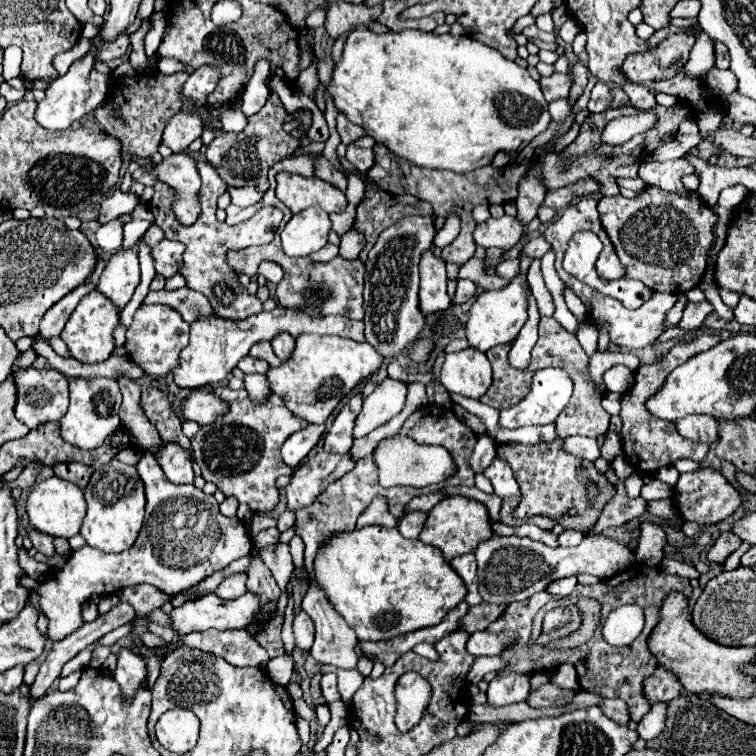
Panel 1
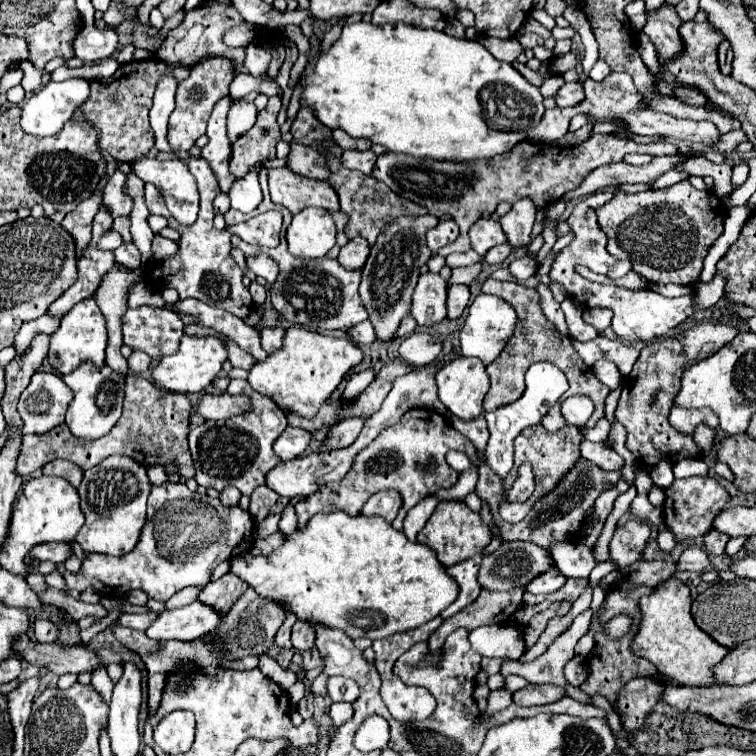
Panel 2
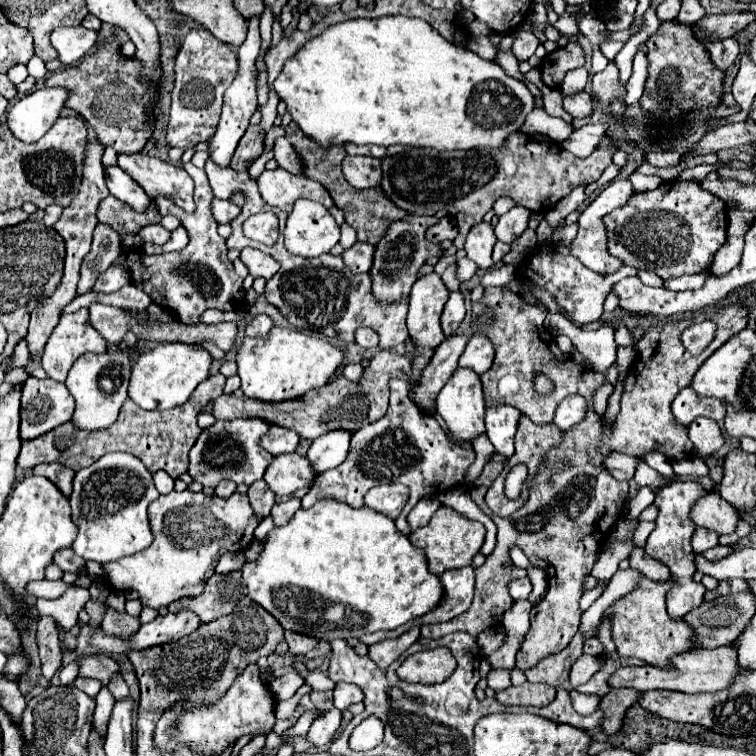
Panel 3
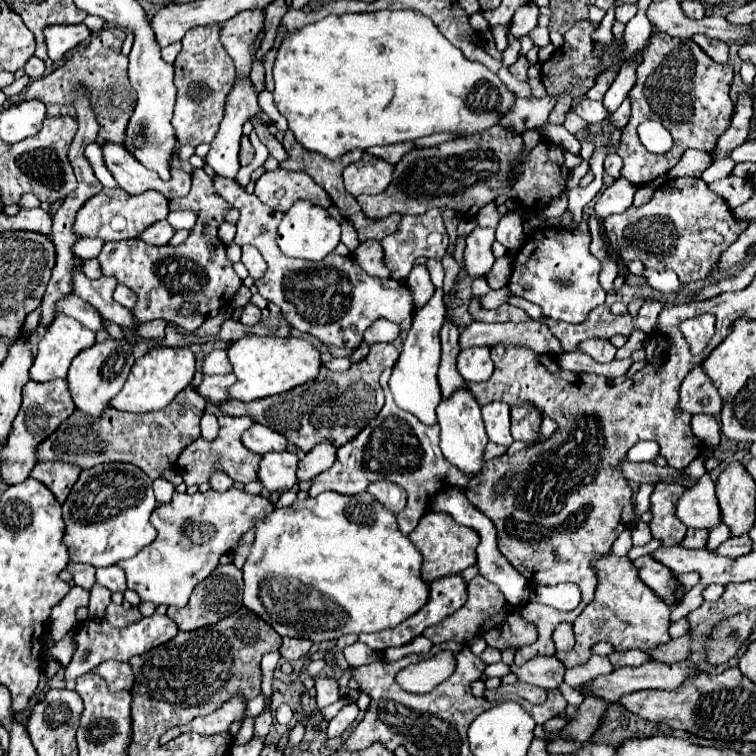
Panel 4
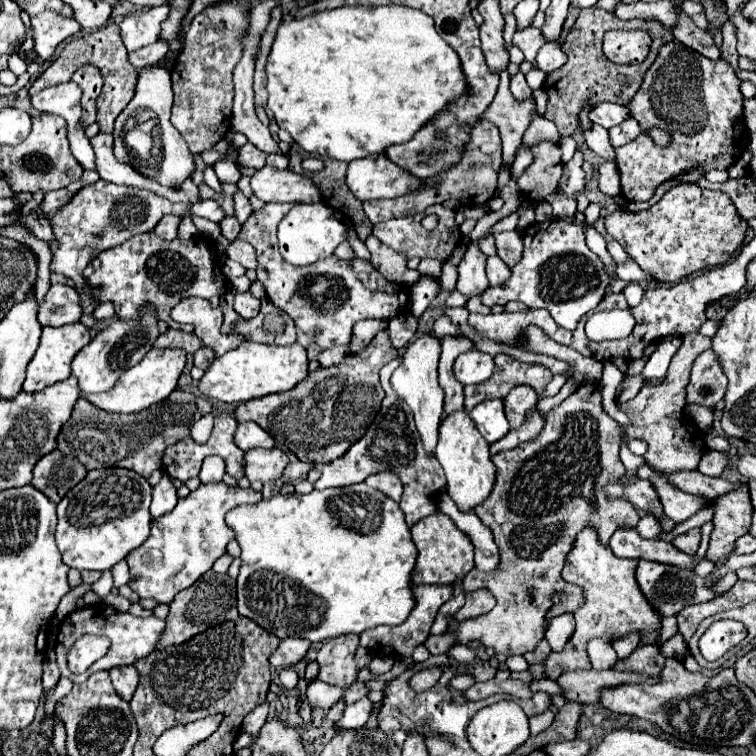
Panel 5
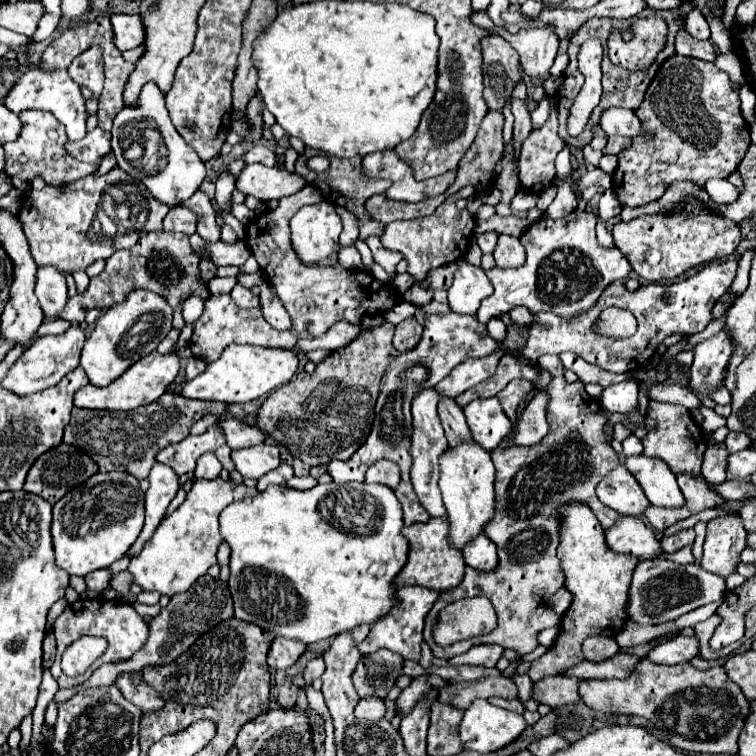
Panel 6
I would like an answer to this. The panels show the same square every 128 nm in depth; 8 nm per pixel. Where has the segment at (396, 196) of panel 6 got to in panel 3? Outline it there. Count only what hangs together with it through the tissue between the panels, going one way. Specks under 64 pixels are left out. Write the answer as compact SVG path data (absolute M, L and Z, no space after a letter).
M346 156L342 160L342 172L354 188L372 188L380 184L380 160L372 156Z

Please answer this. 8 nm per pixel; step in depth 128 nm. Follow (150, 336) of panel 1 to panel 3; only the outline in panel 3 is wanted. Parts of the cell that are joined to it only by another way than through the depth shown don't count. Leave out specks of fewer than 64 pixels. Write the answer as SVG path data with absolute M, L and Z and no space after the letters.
M104 304L90 306L90 322L108 340L110 346L122 342L124 334L130 332L130 320L132 320L132 312L124 308L114 308Z

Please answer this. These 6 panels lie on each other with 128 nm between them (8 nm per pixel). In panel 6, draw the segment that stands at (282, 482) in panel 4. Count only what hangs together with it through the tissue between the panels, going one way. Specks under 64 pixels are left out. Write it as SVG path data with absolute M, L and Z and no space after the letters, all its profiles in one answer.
M268 444L236 450L236 452L232 452L232 460L236 464L236 470L244 478L252 478L252 480L262 478L266 472L270 472L270 470L280 466L278 448L268 446Z

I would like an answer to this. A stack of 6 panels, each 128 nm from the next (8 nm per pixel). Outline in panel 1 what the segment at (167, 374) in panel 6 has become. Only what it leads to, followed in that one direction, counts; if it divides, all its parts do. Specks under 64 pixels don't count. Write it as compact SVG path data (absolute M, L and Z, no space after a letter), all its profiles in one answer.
M276 306L272 312L260 312L252 314L244 320L228 320L220 318L216 314L212 316L202 316L200 320L194 320L190 326L190 344L184 348L180 354L180 366L172 372L174 382L180 388L204 388L208 384L224 380L236 364L248 356L250 348L262 340L272 340L276 332L288 332L294 338L300 336L302 332L308 334L336 334L342 338L352 338L362 342L364 340L364 322L362 320L350 320L350 318L316 318L310 316L308 312L302 312L298 308L284 308Z

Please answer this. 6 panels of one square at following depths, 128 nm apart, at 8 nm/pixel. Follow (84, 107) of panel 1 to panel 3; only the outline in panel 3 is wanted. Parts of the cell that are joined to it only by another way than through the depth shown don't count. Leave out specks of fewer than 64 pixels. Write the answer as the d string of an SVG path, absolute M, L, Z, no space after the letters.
M38 88L32 94L20 98L8 112L6 124L16 138L24 142L40 140L52 124L60 118L60 110L66 106L70 92L66 88Z

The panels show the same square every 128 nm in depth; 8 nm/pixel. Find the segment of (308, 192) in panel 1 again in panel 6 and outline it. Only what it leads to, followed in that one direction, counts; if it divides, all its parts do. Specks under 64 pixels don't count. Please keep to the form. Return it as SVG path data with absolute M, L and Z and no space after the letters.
M248 164L236 180L236 188L240 192L250 194L260 202L292 196L300 192L300 188L304 186L306 186L306 180L302 176L288 172L286 168L280 168L280 166L268 168L264 164Z

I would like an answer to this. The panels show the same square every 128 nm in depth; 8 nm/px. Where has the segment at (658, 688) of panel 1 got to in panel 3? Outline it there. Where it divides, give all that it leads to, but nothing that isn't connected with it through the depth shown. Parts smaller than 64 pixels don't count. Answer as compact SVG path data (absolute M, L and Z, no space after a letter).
M614 688L606 696L602 696L600 708L606 712L602 728L606 730L606 734L616 734L622 730L622 722L628 708L634 706L640 700L640 696L642 694L636 690L622 690L622 688Z

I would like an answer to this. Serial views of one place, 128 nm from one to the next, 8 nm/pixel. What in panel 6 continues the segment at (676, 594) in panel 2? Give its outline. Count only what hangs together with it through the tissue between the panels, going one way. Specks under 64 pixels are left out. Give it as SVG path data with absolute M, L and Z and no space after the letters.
M566 504L560 508L562 530L560 530L560 546L558 558L562 562L562 570L566 576L566 588L572 592L574 600L568 612L562 616L562 632L556 644L538 660L530 662L528 676L538 682L550 674L562 674L566 668L572 668L584 662L582 642L588 636L616 636L622 626L630 620L626 612L628 604L628 588L630 576L640 562L636 556L616 554L608 548L604 540L604 530L592 510L584 504Z

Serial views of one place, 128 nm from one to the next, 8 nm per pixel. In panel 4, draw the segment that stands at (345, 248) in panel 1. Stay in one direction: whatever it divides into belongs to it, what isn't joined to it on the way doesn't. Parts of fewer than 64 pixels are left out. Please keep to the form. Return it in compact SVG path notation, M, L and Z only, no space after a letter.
M374 240L362 242L352 252L352 258L360 264L360 268L364 268L364 272L368 272L372 276L378 276L378 278L388 278L390 272L384 266L384 258L382 256L384 256L382 254L382 246L380 246L380 242L374 242Z

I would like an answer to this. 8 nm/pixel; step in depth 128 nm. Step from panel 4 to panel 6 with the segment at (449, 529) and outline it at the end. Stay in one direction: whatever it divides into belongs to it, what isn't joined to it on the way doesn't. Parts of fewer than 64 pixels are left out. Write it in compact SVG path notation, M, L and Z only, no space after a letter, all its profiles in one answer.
M430 518L428 522L406 526L402 534L410 542L410 554L408 554L406 566L396 576L396 586L418 584L418 586L442 592L442 590L452 590L456 588L456 584L460 584L460 580L464 578L466 564L464 564L462 552L456 552L456 548L448 544L448 520L446 518Z

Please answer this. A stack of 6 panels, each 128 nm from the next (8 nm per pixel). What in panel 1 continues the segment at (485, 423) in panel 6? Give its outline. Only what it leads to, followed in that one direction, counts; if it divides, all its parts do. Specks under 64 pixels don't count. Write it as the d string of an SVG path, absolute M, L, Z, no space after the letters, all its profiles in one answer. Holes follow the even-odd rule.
M544 368L544 370L534 374L532 388L530 388L528 396L522 398L516 406L500 412L500 426L520 428L520 426L532 426L532 424L544 426L544 424L556 422L556 416L560 416L560 412L564 412L564 408L568 406L570 396L572 396L570 376L564 370L558 370L558 368ZM494 460L486 472L484 472L490 482L494 484L494 494L500 496L502 500L508 500L508 498L518 498L520 496L520 488L512 476L512 470L506 462L502 460Z

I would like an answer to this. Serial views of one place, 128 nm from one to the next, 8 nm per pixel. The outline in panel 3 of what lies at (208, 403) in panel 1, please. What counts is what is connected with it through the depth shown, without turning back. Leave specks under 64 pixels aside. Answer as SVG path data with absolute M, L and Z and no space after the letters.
M380 350L370 366L364 372L364 378L360 382L350 382L344 376L336 376L326 384L324 388L318 388L314 392L308 392L300 400L288 400L280 404L268 404L262 400L252 400L244 396L240 390L232 394L222 394L212 402L212 416L216 420L234 420L234 418L262 418L270 424L284 426L296 430L302 438L314 440L330 430L360 430L366 424L376 422L384 412L388 410L388 384L390 378L410 378L412 376L412 364L406 356L398 356L392 350Z

